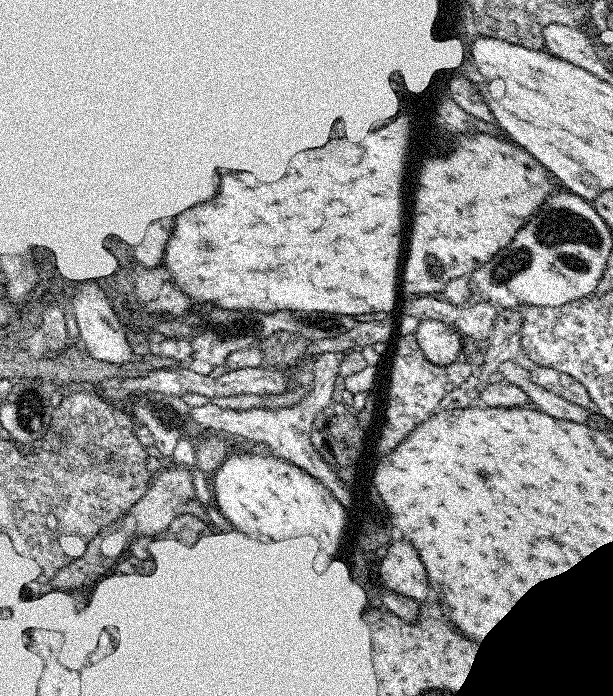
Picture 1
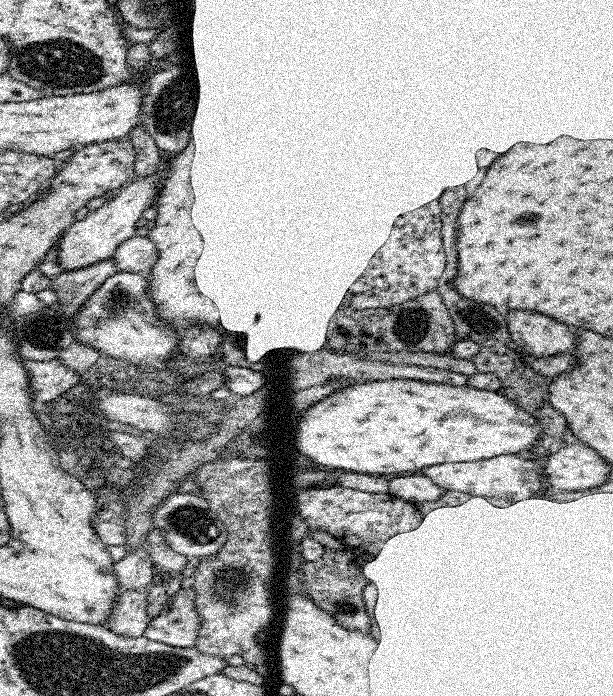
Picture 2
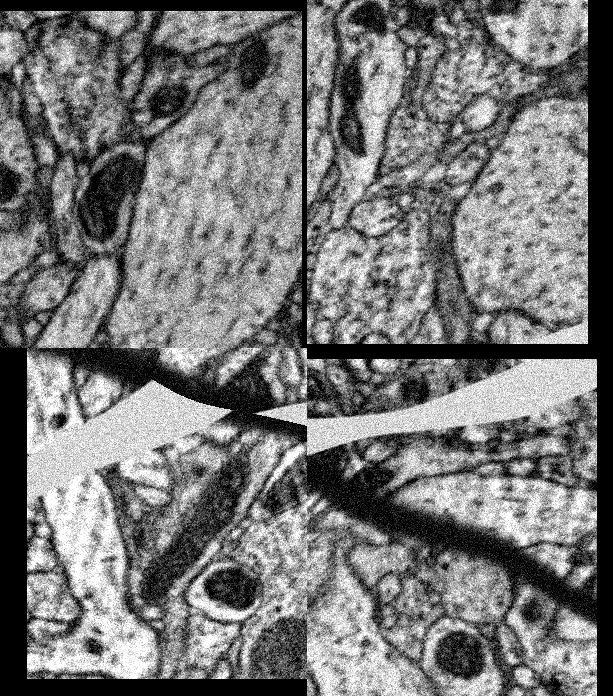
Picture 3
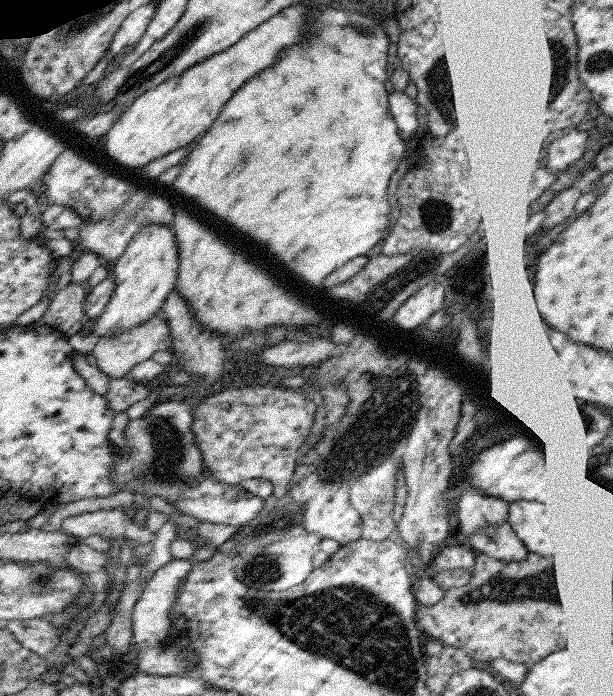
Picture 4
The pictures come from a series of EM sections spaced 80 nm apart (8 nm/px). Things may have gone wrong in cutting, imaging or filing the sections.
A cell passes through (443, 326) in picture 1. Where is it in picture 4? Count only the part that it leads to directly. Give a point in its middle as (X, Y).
(421, 306)

